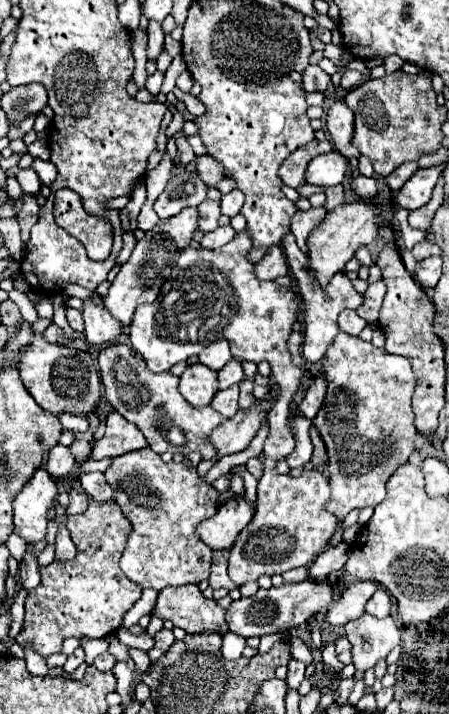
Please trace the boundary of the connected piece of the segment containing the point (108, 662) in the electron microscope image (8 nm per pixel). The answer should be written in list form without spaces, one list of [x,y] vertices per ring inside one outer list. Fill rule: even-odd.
[[[104,652],[104,654],[100,654],[100,656],[94,660],[92,666],[94,666],[96,670],[100,670],[100,672],[108,672],[108,670],[114,668],[114,656],[108,654],[108,652]]]

